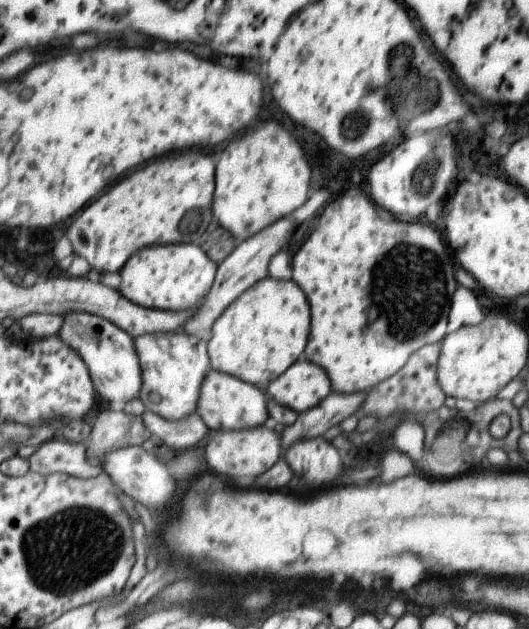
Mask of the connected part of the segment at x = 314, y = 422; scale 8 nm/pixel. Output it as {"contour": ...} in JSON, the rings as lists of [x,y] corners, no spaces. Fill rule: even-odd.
{"contour":[[[367,391],[353,394],[331,392],[321,404],[306,410],[305,413],[297,414],[292,424],[285,427],[280,433],[282,450],[303,438],[321,436],[331,426],[339,424],[351,414],[356,414],[359,406],[365,400],[365,396],[367,396]]]}

